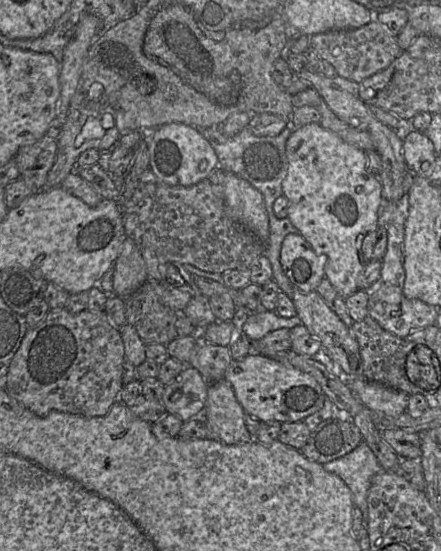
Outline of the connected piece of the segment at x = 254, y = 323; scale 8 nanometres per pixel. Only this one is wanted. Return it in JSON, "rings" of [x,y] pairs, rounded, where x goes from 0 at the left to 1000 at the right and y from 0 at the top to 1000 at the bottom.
{"rings":[[[576,564],[551,586],[549,599],[567,619],[583,619],[617,601],[639,595],[662,597],[685,588],[678,574],[644,577],[624,564]]]}

